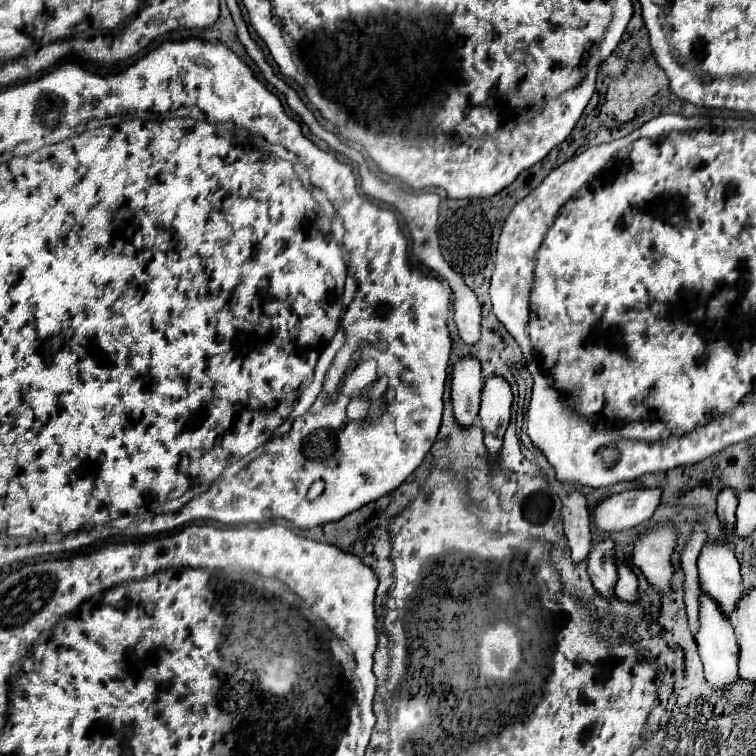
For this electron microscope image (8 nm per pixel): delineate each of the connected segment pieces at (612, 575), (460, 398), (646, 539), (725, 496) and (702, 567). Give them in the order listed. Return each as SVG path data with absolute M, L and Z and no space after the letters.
M604 540L604 542L596 542L590 548L590 554L586 558L586 566L588 566L588 576L594 584L594 588L602 594L602 596L612 596L614 594L614 586L616 586L616 566L614 566L614 542L612 540Z
M476 356L460 358L452 368L452 404L454 416L460 426L468 428L476 422L480 408L480 390L482 390L482 372Z
M670 524L648 528L642 534L642 538L636 542L632 562L658 590L668 590L670 576L672 576L670 556L674 544L676 544L676 536Z
M724 486L724 488L720 490L720 494L718 494L718 508L716 508L716 512L718 512L718 518L720 518L728 528L732 528L734 522L736 522L736 516L734 516L736 504L738 504L738 500L736 500L734 490L730 490L730 486Z
M708 540L698 558L698 572L702 590L720 604L722 612L730 614L742 596L742 584L738 560L728 542Z

